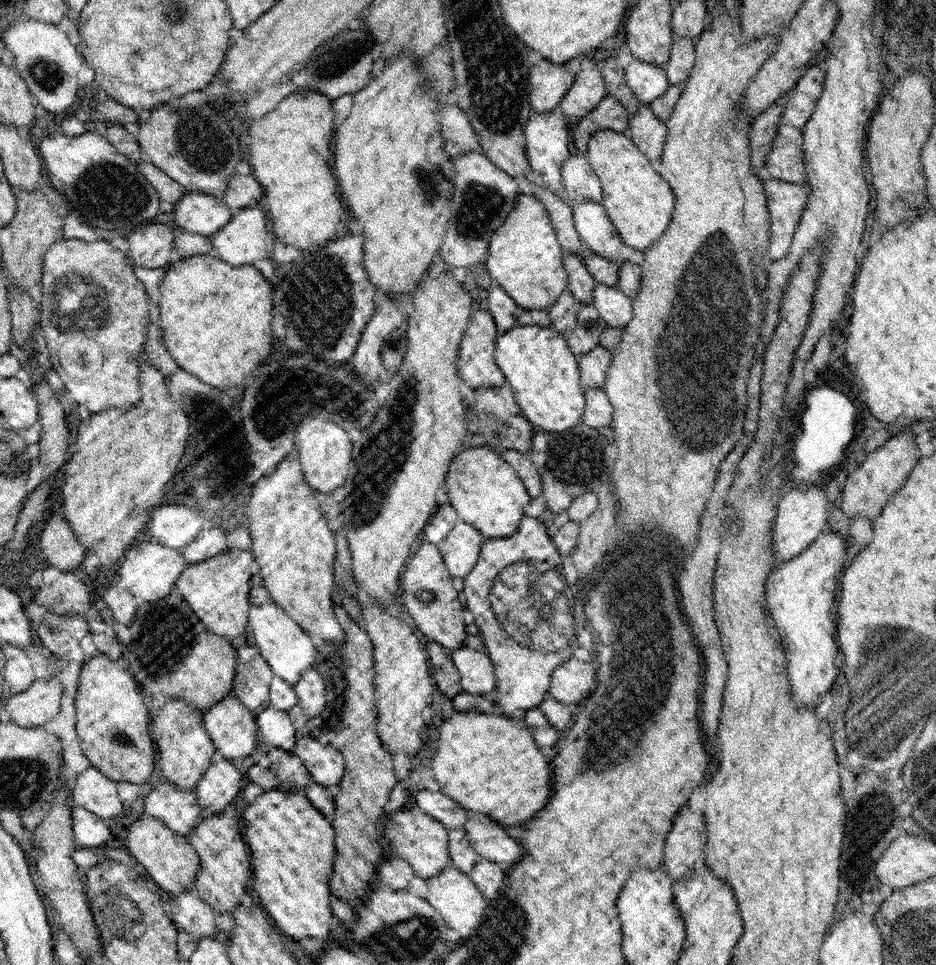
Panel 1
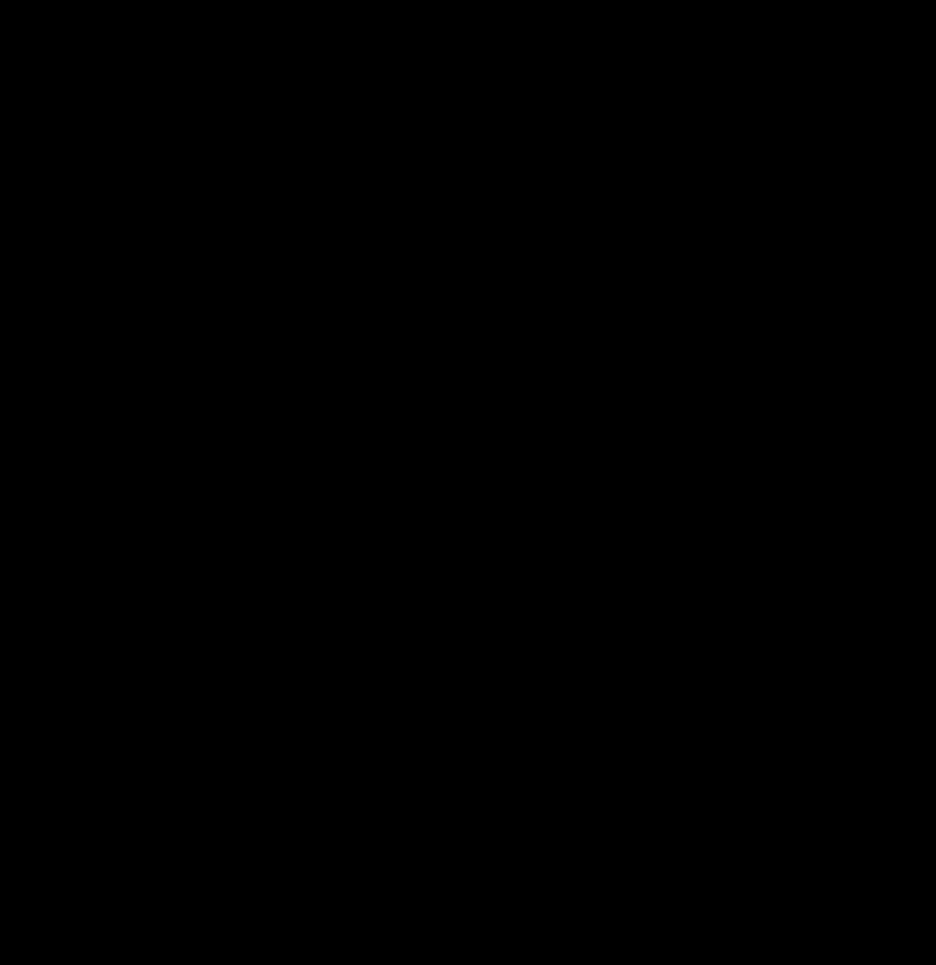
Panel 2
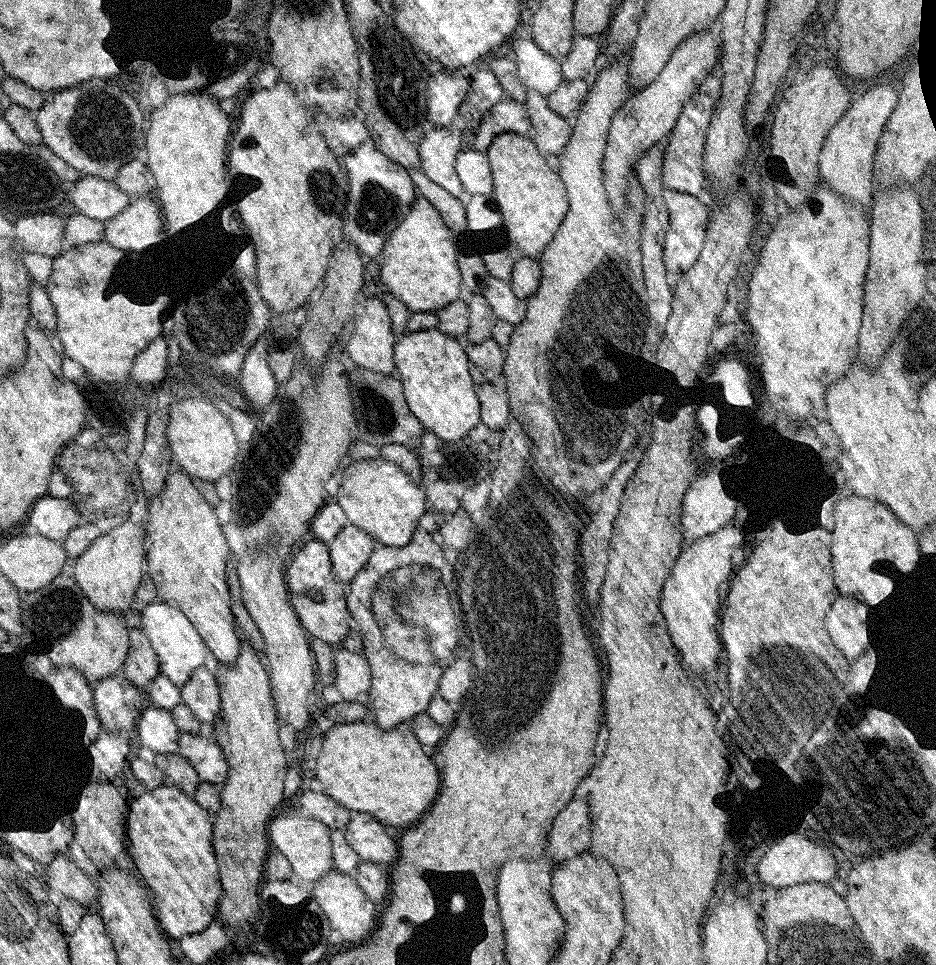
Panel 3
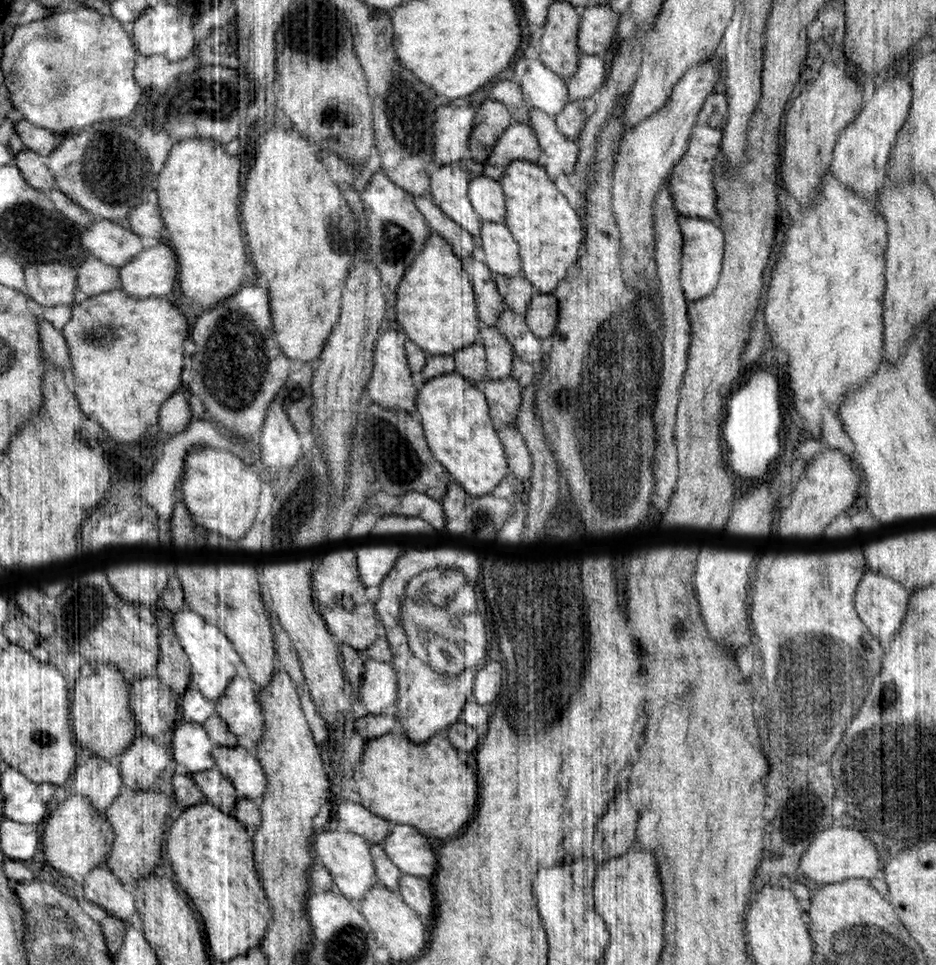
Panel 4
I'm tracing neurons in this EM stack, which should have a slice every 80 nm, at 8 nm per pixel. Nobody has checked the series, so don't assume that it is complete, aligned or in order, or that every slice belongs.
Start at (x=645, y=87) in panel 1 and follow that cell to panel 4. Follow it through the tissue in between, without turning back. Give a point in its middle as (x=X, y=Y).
(x=541, y=88)

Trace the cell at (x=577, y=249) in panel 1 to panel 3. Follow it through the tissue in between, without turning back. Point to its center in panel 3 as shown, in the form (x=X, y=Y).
(x=454, y=213)

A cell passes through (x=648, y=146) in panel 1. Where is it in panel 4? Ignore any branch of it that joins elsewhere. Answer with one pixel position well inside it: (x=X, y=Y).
(x=561, y=154)

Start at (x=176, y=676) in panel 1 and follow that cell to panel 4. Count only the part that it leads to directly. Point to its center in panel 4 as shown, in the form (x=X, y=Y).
(x=94, y=619)

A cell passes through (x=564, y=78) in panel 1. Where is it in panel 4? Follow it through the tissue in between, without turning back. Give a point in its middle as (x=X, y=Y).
(x=454, y=124)

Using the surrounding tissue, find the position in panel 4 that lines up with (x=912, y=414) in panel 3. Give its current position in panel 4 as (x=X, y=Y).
(x=934, y=439)

